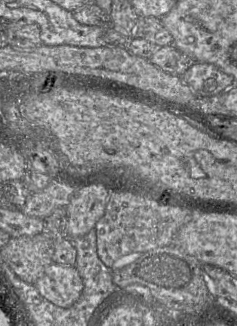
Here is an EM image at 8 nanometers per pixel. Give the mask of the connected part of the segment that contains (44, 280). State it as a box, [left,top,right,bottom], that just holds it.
[35,262,83,308]

